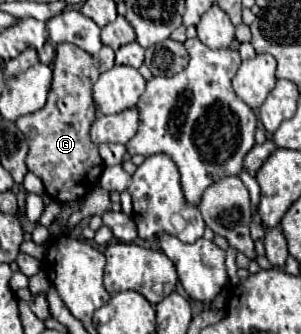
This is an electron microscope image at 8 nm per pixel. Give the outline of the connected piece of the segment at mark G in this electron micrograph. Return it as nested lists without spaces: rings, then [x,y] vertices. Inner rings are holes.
[[[62,42],[56,48],[56,58],[52,64],[54,80],[48,94],[48,102],[42,110],[22,116],[16,120],[22,130],[30,152],[26,158],[28,170],[44,180],[46,190],[56,190],[52,194],[58,202],[68,202],[88,196],[96,186],[104,170],[104,162],[98,154],[98,146],[90,142],[90,124],[96,118],[96,106],[92,100],[92,84],[98,80],[98,64],[86,50]]]

